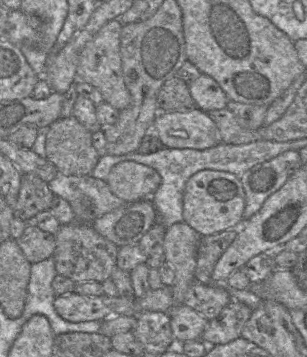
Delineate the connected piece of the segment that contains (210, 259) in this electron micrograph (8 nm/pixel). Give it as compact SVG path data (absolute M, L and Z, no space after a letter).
M228 229L219 233L202 236L198 250L197 261L194 272L194 279L202 284L213 284L212 272L214 267L234 241L237 235L237 229Z

